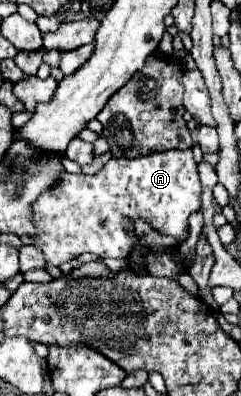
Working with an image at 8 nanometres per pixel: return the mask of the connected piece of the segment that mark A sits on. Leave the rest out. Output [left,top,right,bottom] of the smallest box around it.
[32,149,200,267]

